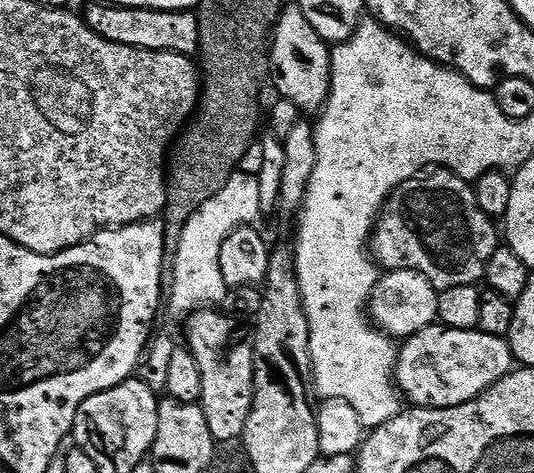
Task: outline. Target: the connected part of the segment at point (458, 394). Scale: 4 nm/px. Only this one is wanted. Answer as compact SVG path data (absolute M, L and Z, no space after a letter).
M437 323L418 331L399 346L394 381L413 406L445 409L473 401L513 369L512 347L505 338L486 335L477 328L445 329Z

